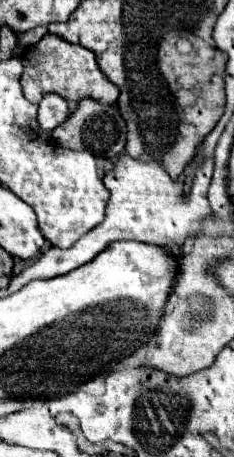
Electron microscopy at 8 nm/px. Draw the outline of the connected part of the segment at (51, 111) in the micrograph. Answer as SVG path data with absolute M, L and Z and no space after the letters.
M45 93L39 101L39 125L53 131L69 117L69 105L61 95Z

